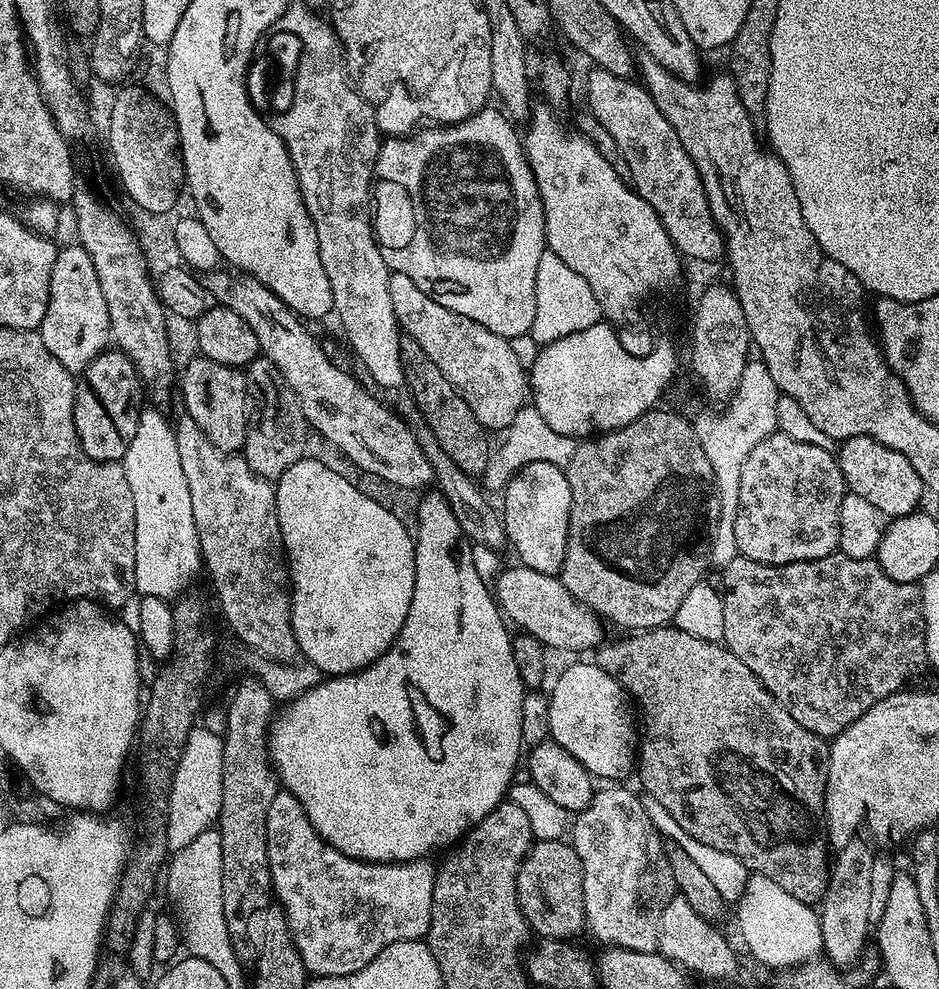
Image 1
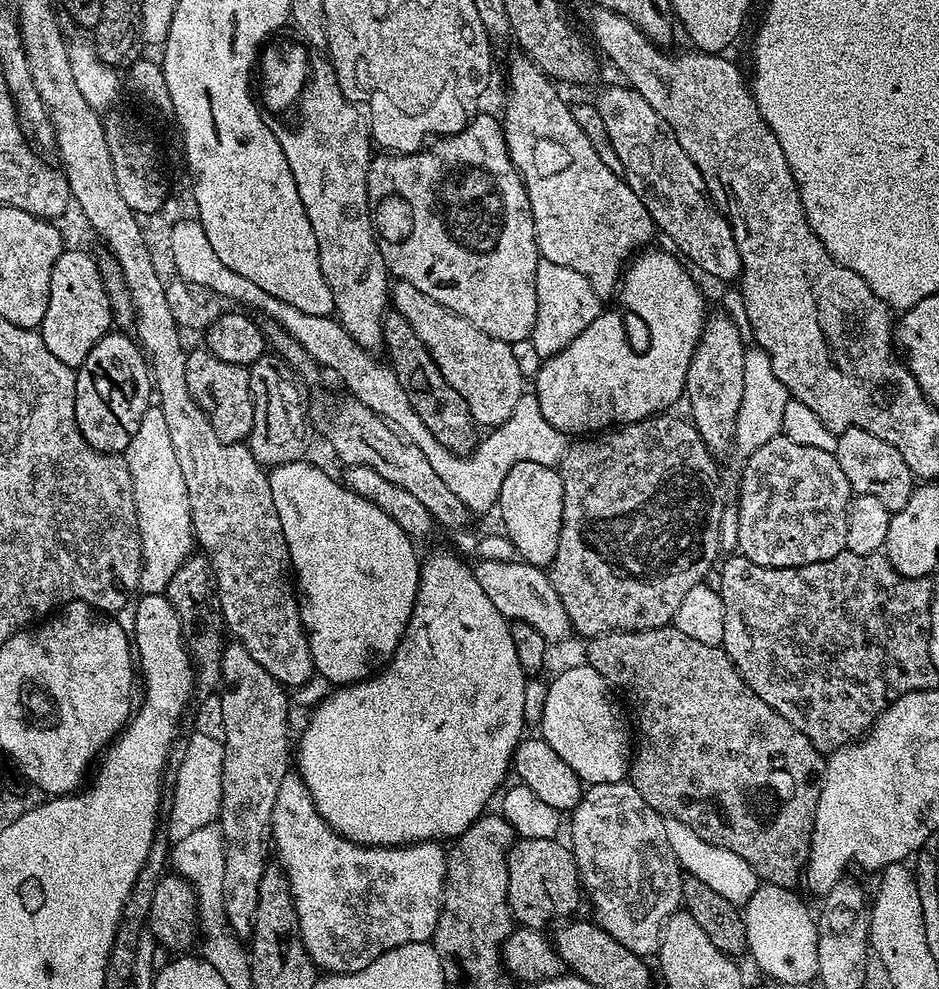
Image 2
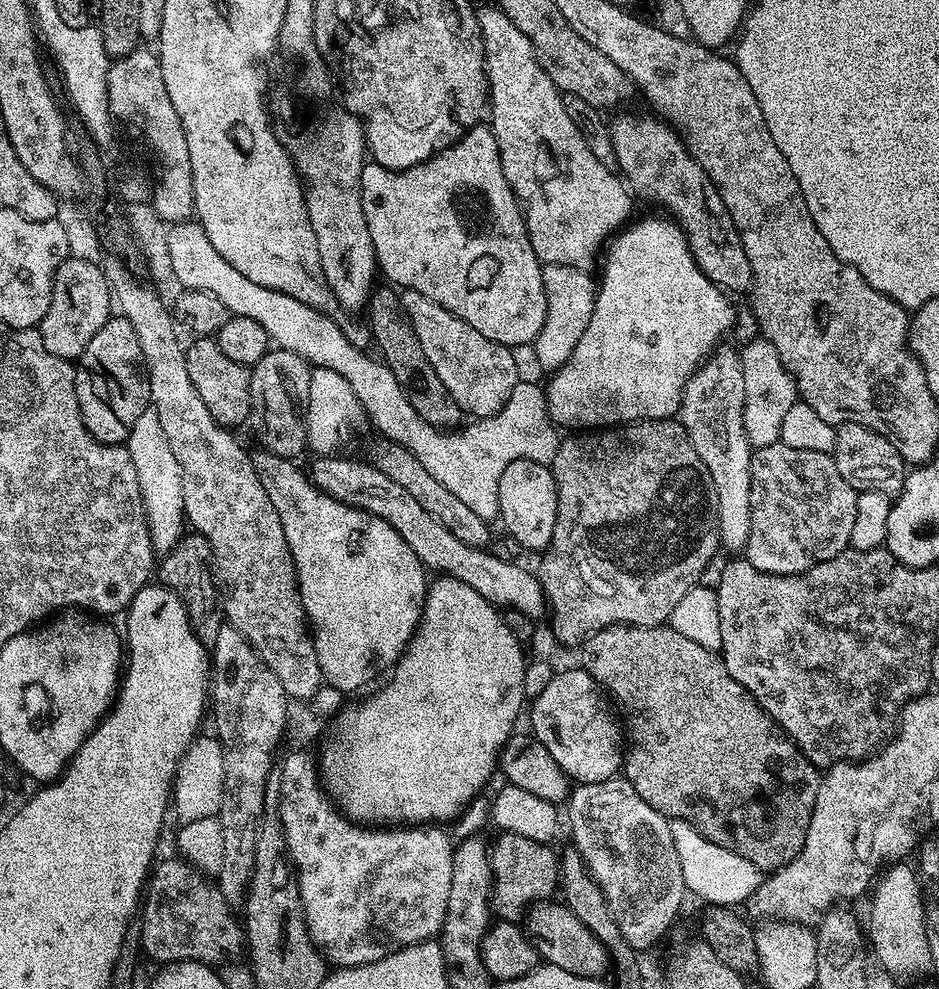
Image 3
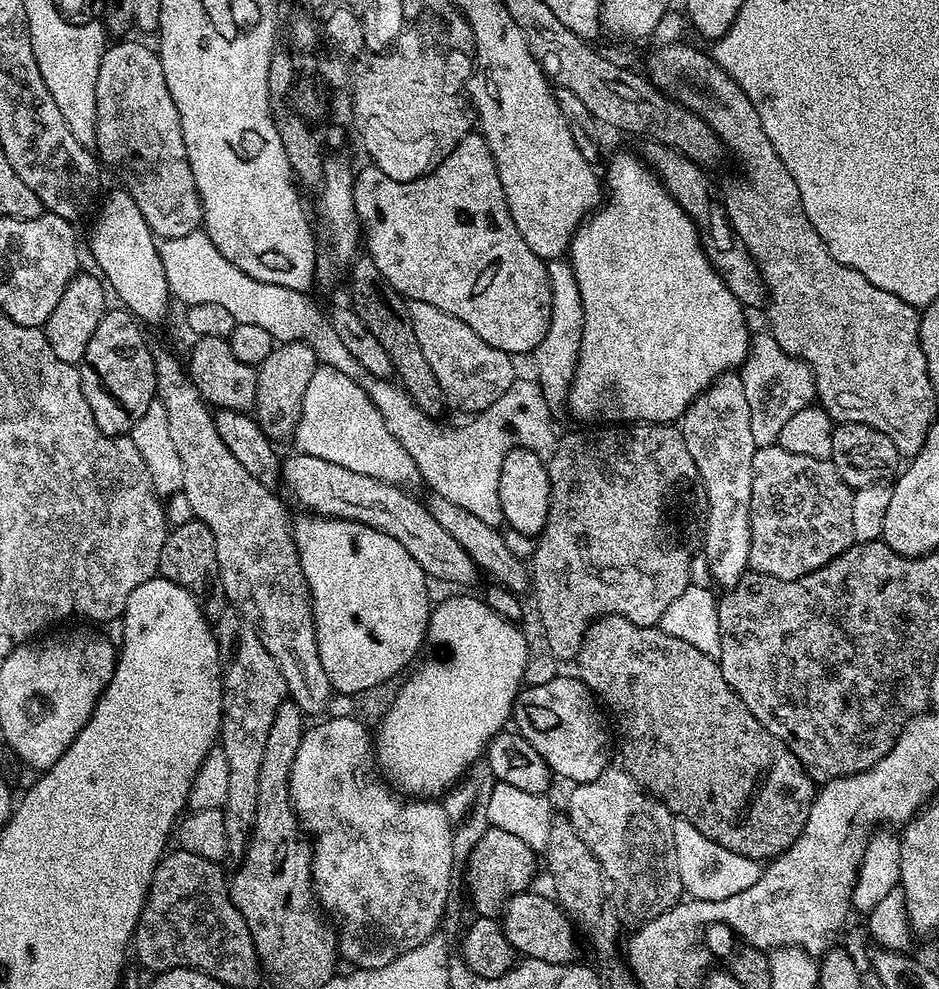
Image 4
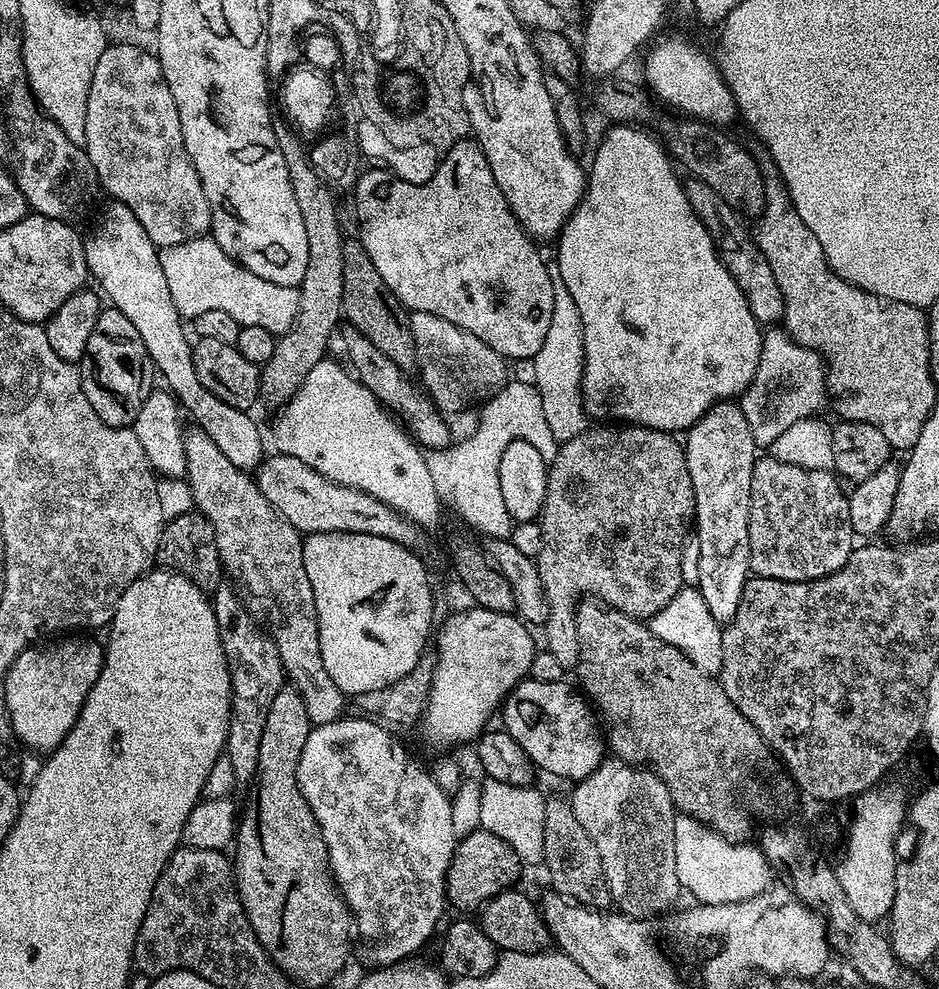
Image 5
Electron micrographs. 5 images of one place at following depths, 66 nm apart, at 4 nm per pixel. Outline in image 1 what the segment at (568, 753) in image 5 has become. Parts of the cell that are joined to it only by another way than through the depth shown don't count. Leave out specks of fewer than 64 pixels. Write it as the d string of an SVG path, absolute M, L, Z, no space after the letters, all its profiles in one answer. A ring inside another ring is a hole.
M594 662L570 665L557 678L548 701L549 737L562 746L562 750L578 758L589 776L597 781L604 780L600 782L624 782L631 772L633 775L638 760L638 728L634 723L634 712L623 686L606 674L606 670Z

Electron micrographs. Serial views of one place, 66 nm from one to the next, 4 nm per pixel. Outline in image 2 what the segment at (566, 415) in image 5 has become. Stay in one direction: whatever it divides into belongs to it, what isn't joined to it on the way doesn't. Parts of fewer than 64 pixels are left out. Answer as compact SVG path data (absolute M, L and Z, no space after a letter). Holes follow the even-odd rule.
M541 259L536 264L536 297L538 310L530 345L540 358L558 354L570 346L570 342L574 342L574 338L578 338L578 334L582 334L582 330L586 330L586 326L590 326L602 311L600 296L594 294L594 286L590 286L582 274L549 260Z

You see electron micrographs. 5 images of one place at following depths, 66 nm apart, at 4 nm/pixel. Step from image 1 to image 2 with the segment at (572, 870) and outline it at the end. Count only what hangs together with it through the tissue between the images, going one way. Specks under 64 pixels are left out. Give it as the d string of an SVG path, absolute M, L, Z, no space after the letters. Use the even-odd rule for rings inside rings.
M523 838L515 841L514 847L508 858L508 905L512 911L515 923L525 928L537 930L547 929L548 908L553 908L560 918L568 918L582 900L582 881L580 868L576 865L576 859L572 856L571 847L567 843L559 844L559 839L534 838L525 840Z

